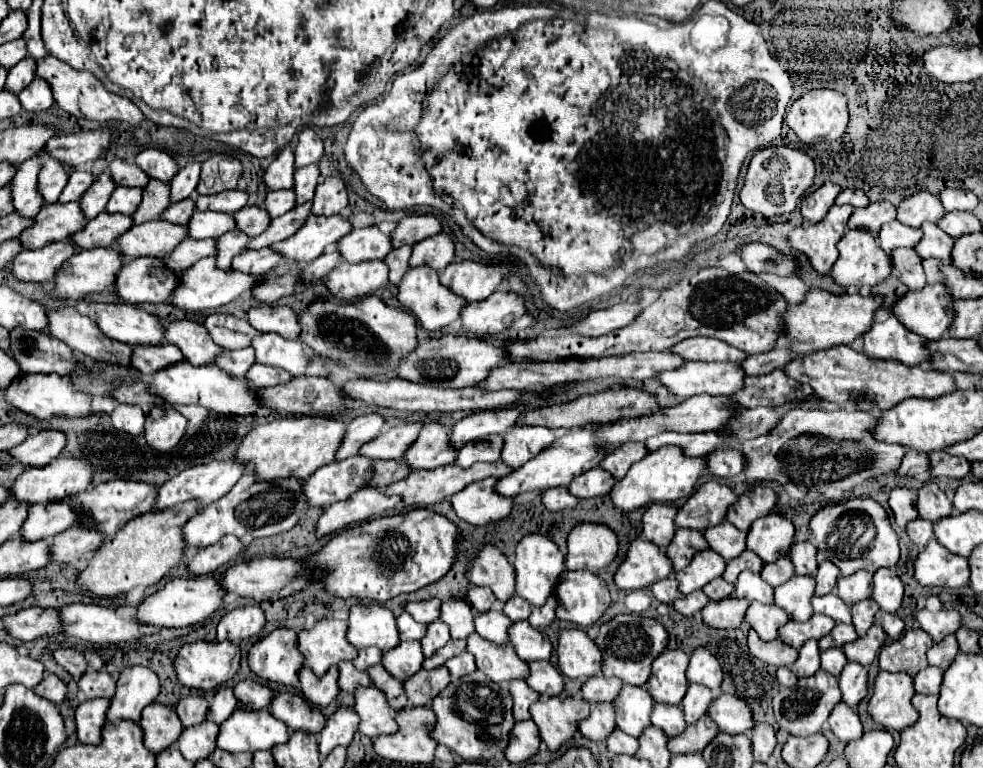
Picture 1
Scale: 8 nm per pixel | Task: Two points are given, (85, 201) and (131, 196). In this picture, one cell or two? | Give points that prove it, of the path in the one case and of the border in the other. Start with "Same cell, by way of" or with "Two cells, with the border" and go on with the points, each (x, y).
Two cells, with the border (105, 211), (106, 204), (108, 203), (108, 200), (110, 199), (110, 196), (112, 195), (112, 192), (114, 191), (114, 188), (116, 188), (116, 186)

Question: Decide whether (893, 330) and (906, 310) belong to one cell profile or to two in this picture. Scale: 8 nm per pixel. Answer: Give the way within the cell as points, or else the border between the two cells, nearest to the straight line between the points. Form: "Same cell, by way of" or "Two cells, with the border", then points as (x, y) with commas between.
Two cells, with the border (892, 315), (894, 315), (908, 330), (910, 330), (910, 332), (918, 334), (918, 336), (921, 336), (922, 338), (927, 338), (927, 341)

